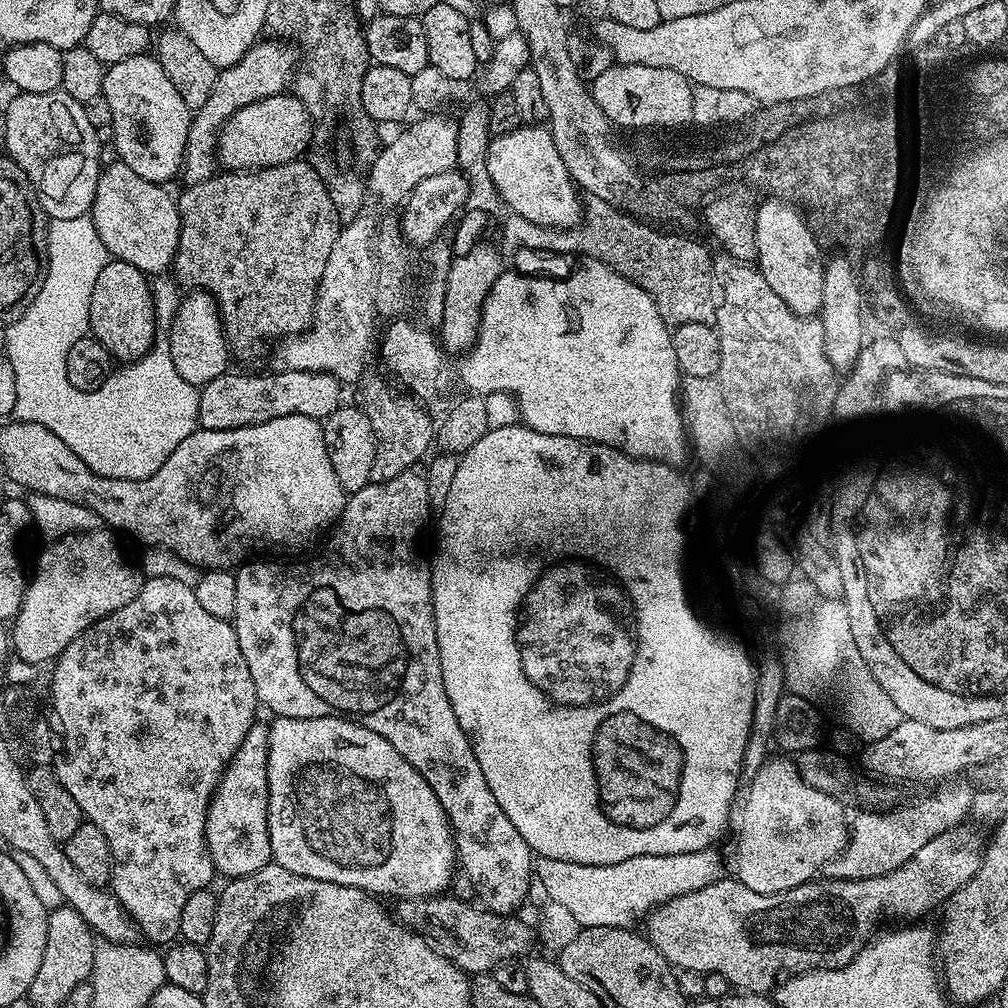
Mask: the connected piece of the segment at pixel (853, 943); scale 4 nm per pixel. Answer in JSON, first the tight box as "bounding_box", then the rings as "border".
{"bounding_box":[646,826,986,994],"border":[[[959,826],[950,828],[942,834],[938,834],[936,838],[930,840],[922,850],[919,850],[908,862],[900,866],[892,873],[884,874],[881,877],[874,877],[866,880],[836,880],[831,878],[817,879],[820,888],[806,888],[804,885],[798,886],[789,892],[779,892],[773,896],[766,894],[758,894],[754,890],[750,890],[746,885],[741,884],[735,878],[721,878],[713,882],[710,886],[706,886],[702,890],[694,890],[690,894],[682,894],[673,900],[667,900],[664,904],[659,904],[657,908],[653,908],[646,917],[646,937],[650,943],[657,948],[660,953],[668,959],[668,963],[677,969],[685,972],[713,972],[714,974],[723,974],[725,978],[732,984],[733,989],[743,990],[748,994],[768,994],[777,987],[778,982],[785,978],[799,976],[805,972],[817,972],[820,969],[842,968],[851,962],[852,959],[864,948],[870,940],[873,939],[874,933],[879,929],[879,924],[884,919],[896,920],[892,922],[916,922],[927,912],[932,912],[947,904],[949,898],[958,890],[962,890],[962,886],[966,886],[966,882],[970,882],[970,878],[974,878],[978,874],[978,870],[984,861],[984,850],[986,847],[985,837],[979,836],[975,832],[975,827],[966,828],[967,826]]]}

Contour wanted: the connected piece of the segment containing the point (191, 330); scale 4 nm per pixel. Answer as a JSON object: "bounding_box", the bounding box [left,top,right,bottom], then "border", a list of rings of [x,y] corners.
{"bounding_box":[168,290,230,387],"border":[[[203,290],[193,291],[191,298],[185,297],[170,325],[168,345],[175,370],[186,382],[196,387],[204,387],[214,378],[224,375],[229,369],[228,352],[230,348],[224,334],[223,320],[220,317],[216,300],[211,293]]]}

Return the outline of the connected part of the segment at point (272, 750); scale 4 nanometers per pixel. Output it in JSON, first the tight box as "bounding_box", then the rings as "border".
{"bounding_box":[268,716,458,898],"border":[[[276,716],[273,721],[273,724],[270,724],[268,728],[268,829],[270,830],[270,850],[275,864],[290,870],[290,874],[302,874],[306,878],[318,878],[322,882],[334,882],[347,888],[361,888],[363,892],[375,894],[377,897],[423,898],[425,896],[438,896],[451,885],[454,869],[457,867],[458,861],[456,859],[456,846],[452,843],[452,828],[448,825],[448,815],[442,810],[430,782],[426,782],[426,778],[422,778],[422,774],[418,774],[418,770],[414,770],[414,766],[410,766],[410,762],[406,762],[406,758],[402,758],[402,754],[398,754],[398,750],[394,750],[394,746],[390,741],[378,734],[374,734],[374,730],[364,728],[356,721],[343,716],[327,716],[326,718],[286,718],[285,716]]]}

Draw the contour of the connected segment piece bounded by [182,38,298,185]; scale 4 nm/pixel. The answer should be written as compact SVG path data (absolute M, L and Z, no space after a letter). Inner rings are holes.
M280 38L271 39L261 39L238 62L219 69L214 90L210 90L210 98L206 98L202 107L195 109L182 165L182 180L185 185L206 182L217 175L218 133L228 117L242 110L242 106L250 106L267 96L281 95L287 89L284 87L293 83L294 69L298 64L297 53L296 56L292 53L294 48L291 43Z

